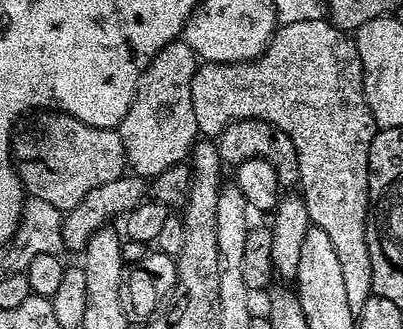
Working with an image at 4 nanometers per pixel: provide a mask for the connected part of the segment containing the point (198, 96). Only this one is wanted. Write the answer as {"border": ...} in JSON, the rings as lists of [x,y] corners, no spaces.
{"border":[[[327,18],[311,19],[310,21],[294,21],[293,23],[285,23],[277,26],[269,40],[268,46],[261,55],[253,59],[252,62],[242,63],[210,63],[201,62],[197,66],[194,73],[194,81],[190,85],[190,97],[194,101],[194,121],[196,122],[197,132],[204,137],[219,137],[222,132],[232,123],[237,123],[243,119],[261,119],[270,125],[274,125],[278,129],[282,129],[282,133],[286,137],[290,137],[290,141],[294,141],[294,149],[298,153],[298,165],[300,166],[300,182],[299,190],[304,196],[304,204],[306,205],[306,213],[308,214],[309,224],[318,229],[322,229],[322,233],[326,233],[326,237],[330,237],[330,242],[334,244],[334,254],[338,257],[338,262],[342,268],[342,281],[346,288],[346,305],[350,305],[353,313],[359,313],[362,305],[366,305],[366,297],[373,295],[372,293],[372,270],[370,269],[370,249],[368,248],[368,162],[370,161],[370,145],[374,141],[378,130],[374,117],[370,113],[370,105],[364,96],[364,74],[362,73],[362,61],[358,57],[358,49],[356,48],[356,40],[349,32],[338,29]]]}

